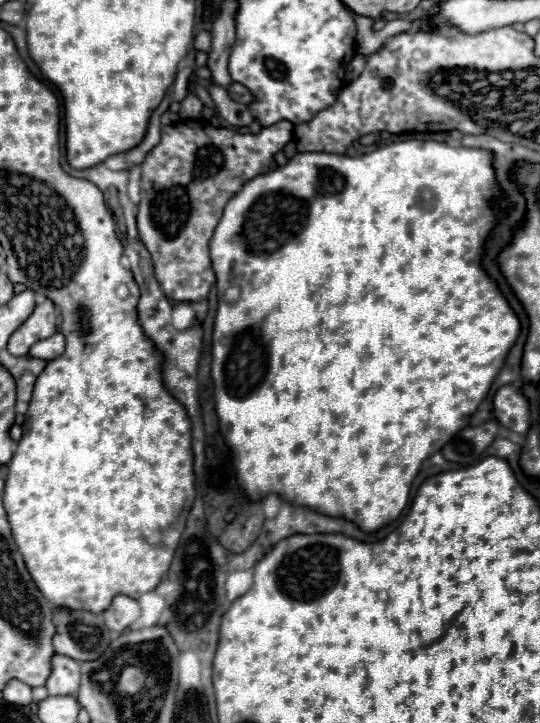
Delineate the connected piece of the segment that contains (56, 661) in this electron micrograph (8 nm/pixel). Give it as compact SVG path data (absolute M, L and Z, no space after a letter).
M56 654L52 658L52 676L46 690L50 696L76 696L80 688L80 662Z

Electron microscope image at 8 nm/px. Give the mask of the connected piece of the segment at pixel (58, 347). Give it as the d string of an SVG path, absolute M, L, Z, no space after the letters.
M56 332L54 336L36 342L28 356L42 358L42 360L54 360L54 358L58 358L64 352L64 344L66 344L66 338L60 332Z

